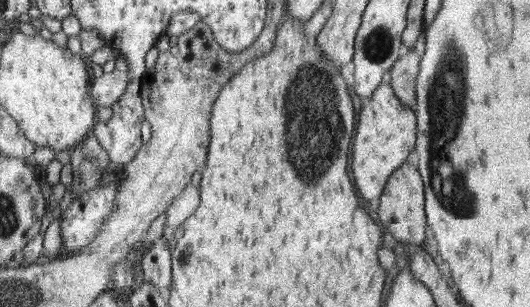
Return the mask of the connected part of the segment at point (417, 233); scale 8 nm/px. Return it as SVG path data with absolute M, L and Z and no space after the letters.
M404 163L395 173L392 173L383 195L379 198L377 212L379 223L384 230L390 232L402 246L410 246L410 250L424 244L426 241L426 192L423 175L418 166Z

